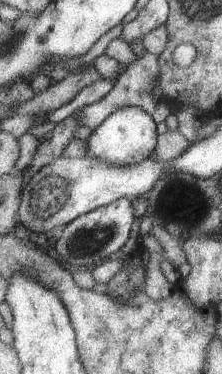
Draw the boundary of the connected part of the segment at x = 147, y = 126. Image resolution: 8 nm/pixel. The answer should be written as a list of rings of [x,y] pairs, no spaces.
[[[123,107],[114,112],[86,141],[91,157],[99,157],[114,166],[126,166],[148,159],[157,150],[159,140],[152,115],[139,107]]]

